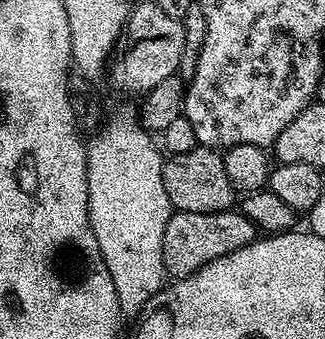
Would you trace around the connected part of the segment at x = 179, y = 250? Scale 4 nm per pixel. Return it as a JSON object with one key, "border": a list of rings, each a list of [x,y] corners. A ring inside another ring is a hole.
{"border":[[[238,210],[217,213],[175,211],[169,225],[165,225],[165,241],[163,242],[163,256],[168,276],[183,279],[187,275],[197,273],[205,265],[209,265],[209,261],[217,261],[217,257],[225,257],[245,245],[254,243],[256,238],[256,227]]]}

